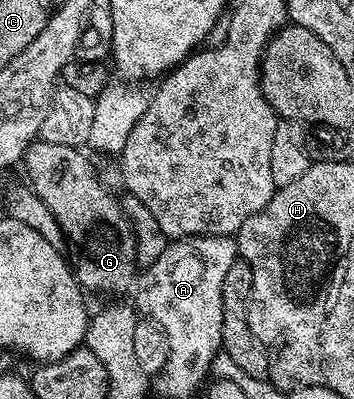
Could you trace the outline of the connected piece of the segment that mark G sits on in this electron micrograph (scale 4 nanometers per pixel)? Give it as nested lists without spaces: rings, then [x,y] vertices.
[[[36,140],[30,143],[23,158],[23,166],[29,172],[28,184],[33,192],[37,193],[43,203],[55,215],[59,227],[65,232],[70,242],[74,241],[77,246],[73,249],[71,265],[75,270],[77,284],[86,294],[92,293],[121,293],[125,288],[134,284],[139,273],[136,261],[135,231],[129,218],[121,209],[121,202],[107,186],[101,182],[99,174],[93,170],[93,165],[84,157],[78,147],[67,147],[63,143],[49,143]]]

